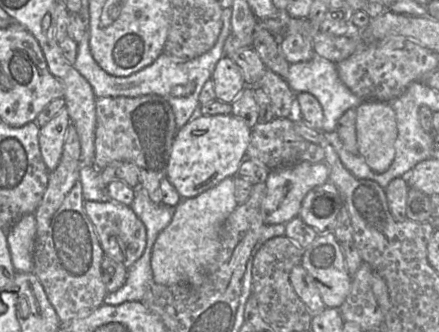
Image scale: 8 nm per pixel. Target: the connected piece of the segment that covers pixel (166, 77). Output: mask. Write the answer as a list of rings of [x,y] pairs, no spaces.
[[[86,27],[84,36],[78,43],[77,56],[73,66],[92,86],[96,98],[140,97],[150,94],[165,97],[173,108],[176,125],[181,128],[193,118],[201,116],[198,114],[201,106],[198,99],[199,94],[193,93],[194,87],[203,87],[211,79],[217,62],[224,56],[225,37],[226,35],[219,35],[217,43],[212,49],[197,58],[184,60],[162,53],[152,64],[138,72],[129,76],[117,77],[104,71],[93,58],[89,47],[89,31],[88,27]]]

